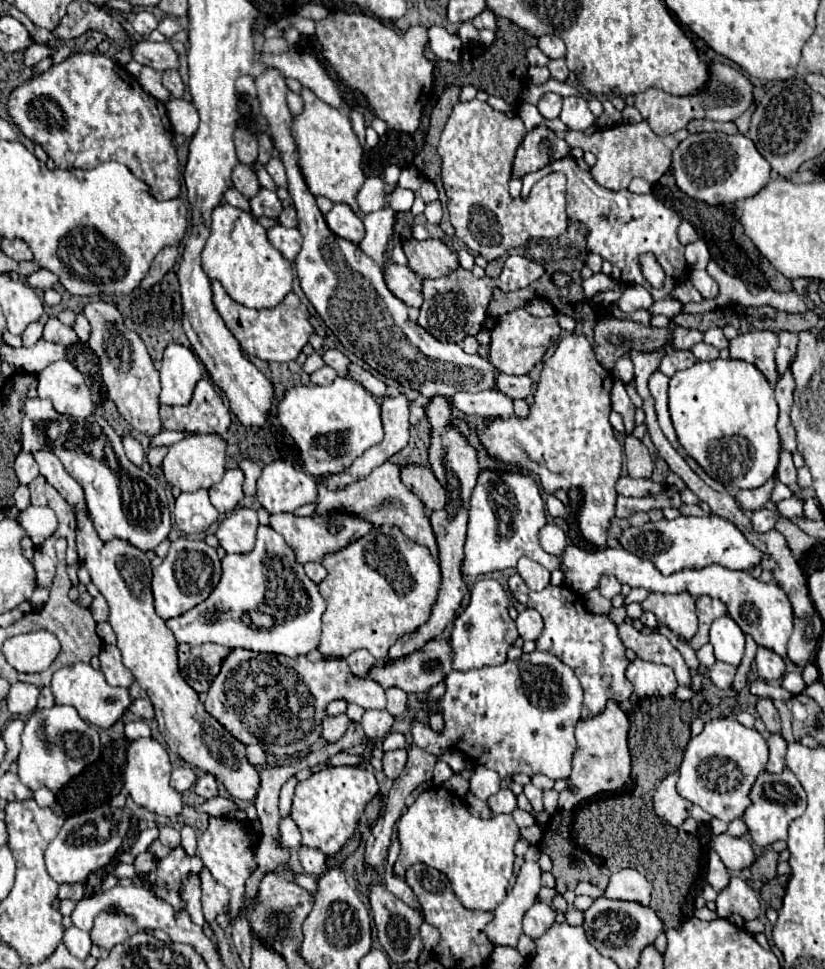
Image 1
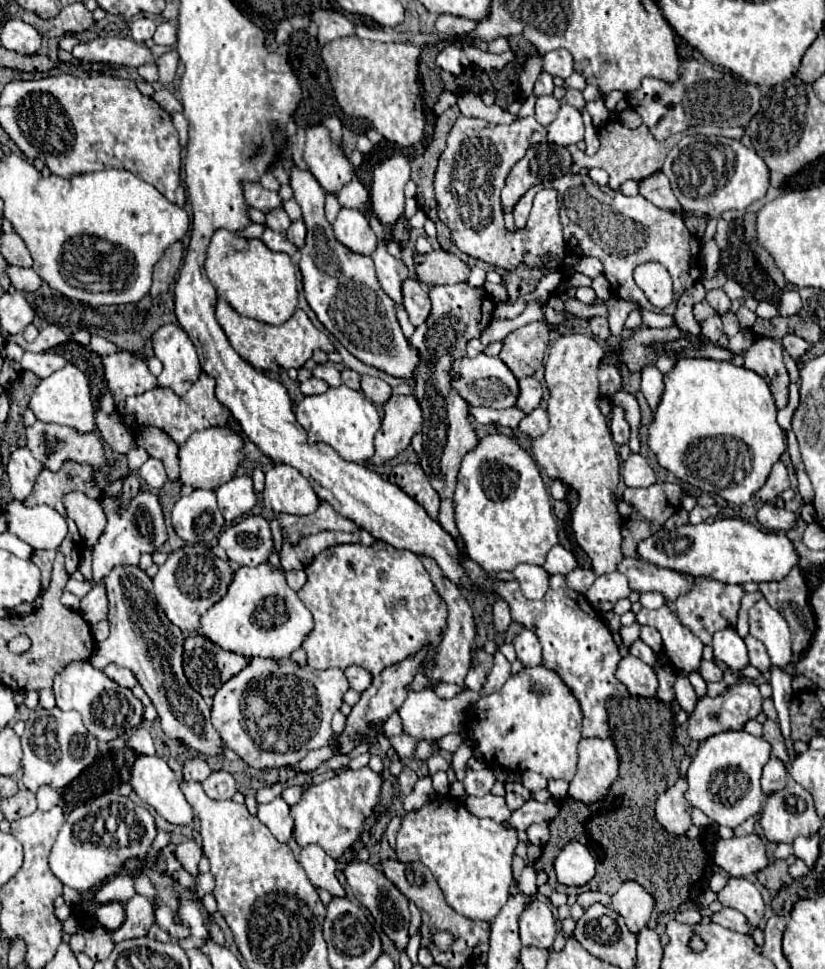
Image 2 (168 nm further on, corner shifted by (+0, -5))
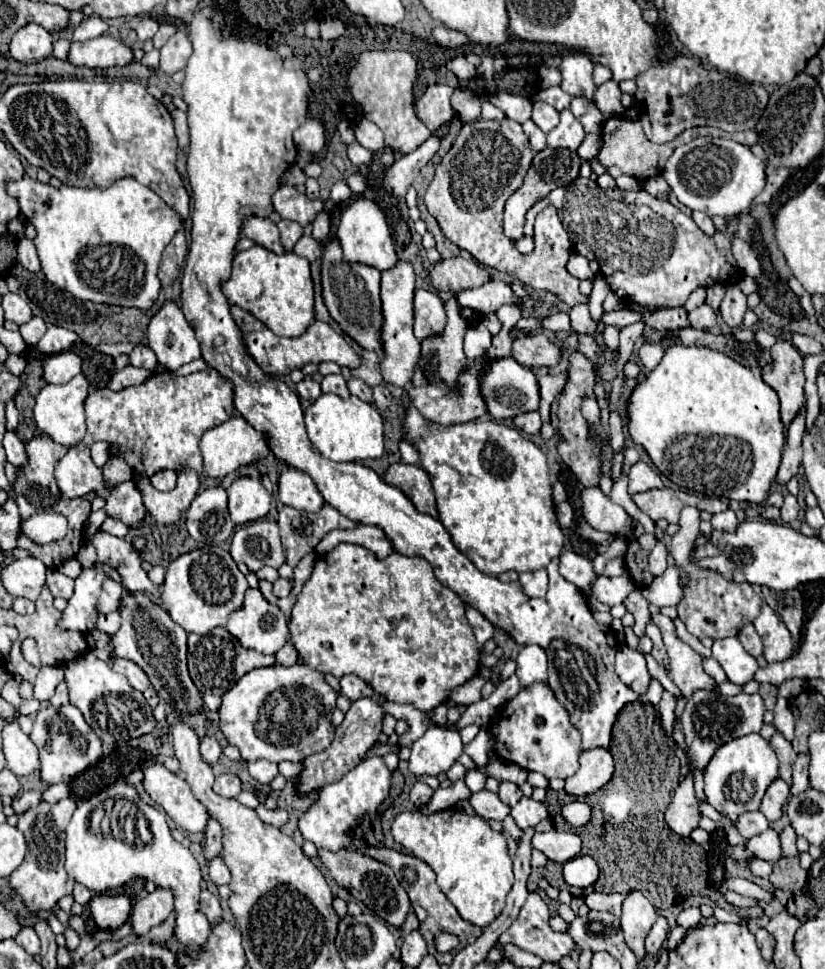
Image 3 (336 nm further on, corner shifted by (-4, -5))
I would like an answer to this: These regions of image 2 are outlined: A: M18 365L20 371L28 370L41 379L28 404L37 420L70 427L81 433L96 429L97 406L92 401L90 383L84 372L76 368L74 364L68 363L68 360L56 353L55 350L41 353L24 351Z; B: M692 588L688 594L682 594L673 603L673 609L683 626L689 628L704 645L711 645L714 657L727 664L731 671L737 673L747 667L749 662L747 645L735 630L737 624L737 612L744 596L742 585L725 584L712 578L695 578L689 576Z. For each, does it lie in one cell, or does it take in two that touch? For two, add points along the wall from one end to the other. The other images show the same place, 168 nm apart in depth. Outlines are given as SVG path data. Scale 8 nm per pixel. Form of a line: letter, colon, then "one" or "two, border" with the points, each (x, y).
A: two, border (68, 363), (54, 371), (41, 379)
B: two, border (734, 628), (719, 629), (711, 637), (711, 644)

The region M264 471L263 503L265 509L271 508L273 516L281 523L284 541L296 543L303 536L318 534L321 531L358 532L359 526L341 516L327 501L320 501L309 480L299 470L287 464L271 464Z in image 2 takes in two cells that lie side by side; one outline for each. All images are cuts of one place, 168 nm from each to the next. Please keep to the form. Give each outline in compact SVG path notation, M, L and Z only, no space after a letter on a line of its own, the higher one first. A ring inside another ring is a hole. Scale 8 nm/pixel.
M271 464L264 471L264 490L263 503L265 509L271 508L273 516L281 513L293 514L297 516L306 516L313 514L313 511L319 507L320 498L315 494L313 486L309 480L301 475L299 470L288 466L287 464Z
M320 501L317 510L313 514L297 516L281 513L276 517L281 523L284 541L296 543L303 536L318 534L321 531L358 532L359 526L341 516L327 501Z

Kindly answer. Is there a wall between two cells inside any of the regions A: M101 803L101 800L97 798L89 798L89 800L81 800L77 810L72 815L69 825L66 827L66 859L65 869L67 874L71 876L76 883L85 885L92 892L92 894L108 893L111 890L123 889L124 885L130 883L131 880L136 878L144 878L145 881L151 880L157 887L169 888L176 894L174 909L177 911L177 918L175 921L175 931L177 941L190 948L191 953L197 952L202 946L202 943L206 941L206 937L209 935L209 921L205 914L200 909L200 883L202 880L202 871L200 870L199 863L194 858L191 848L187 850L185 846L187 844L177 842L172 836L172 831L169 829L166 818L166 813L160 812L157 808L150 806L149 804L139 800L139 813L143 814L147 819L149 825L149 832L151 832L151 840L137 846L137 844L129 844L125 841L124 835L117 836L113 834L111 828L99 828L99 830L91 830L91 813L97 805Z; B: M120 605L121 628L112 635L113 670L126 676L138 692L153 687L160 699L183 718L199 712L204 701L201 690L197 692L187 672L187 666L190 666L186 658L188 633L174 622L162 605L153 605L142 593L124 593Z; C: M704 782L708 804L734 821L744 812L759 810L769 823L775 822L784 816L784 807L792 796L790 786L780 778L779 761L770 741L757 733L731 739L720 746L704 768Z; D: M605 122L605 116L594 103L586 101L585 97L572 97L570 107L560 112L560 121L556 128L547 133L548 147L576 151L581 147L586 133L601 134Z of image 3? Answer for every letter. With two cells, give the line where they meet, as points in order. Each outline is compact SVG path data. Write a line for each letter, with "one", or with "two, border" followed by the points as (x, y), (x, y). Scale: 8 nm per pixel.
A: one
B: two, border (115, 657), (124, 657), (134, 661), (147, 675), (152, 686)
C: two, border (779, 778), (764, 791), (759, 809)
D: two, border (567, 109), (582, 125), (582, 130), (585, 133)

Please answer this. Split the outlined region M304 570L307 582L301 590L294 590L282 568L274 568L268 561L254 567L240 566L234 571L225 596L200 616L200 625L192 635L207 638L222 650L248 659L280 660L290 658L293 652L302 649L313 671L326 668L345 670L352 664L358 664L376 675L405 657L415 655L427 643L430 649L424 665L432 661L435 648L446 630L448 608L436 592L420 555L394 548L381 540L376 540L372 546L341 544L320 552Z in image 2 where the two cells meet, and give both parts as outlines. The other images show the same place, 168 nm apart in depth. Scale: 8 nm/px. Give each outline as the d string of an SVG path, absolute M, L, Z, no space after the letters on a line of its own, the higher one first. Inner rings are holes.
M376 540L372 546L341 544L320 552L304 570L307 582L298 590L298 595L313 613L314 628L303 642L302 651L305 651L308 666L312 666L313 671L326 668L345 670L352 664L358 664L376 675L405 657L415 655L427 643L430 649L424 665L432 661L435 648L441 643L446 630L448 608L436 592L420 555L394 548L381 540Z
M268 561L235 570L225 596L200 616L199 623L192 635L207 638L222 650L248 659L290 658L293 652L302 649L314 628L313 613L301 600L298 590L289 586L282 568L274 568Z

